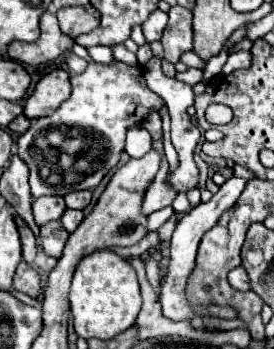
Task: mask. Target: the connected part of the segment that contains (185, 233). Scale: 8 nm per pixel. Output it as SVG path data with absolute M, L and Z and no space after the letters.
M232 177L228 179L220 191L216 195L212 195L212 199L208 203L200 203L198 207L192 207L188 213L184 213L184 217L178 221L174 233L172 233L172 239L170 239L170 265L168 265L168 271L166 275L162 277L162 287L160 287L160 303L162 303L162 313L164 317L172 319L172 321L190 321L194 319L196 315L210 315L210 317L220 317L220 319L236 319L238 317L238 311L234 307L214 307L214 305L190 305L190 301L186 299L186 285L188 285L188 277L194 269L194 263L196 263L196 249L198 249L198 243L202 239L202 235L216 225L218 217L230 209L236 199L240 197L240 193L244 191L246 187L246 181L244 179L238 179L238 177Z

